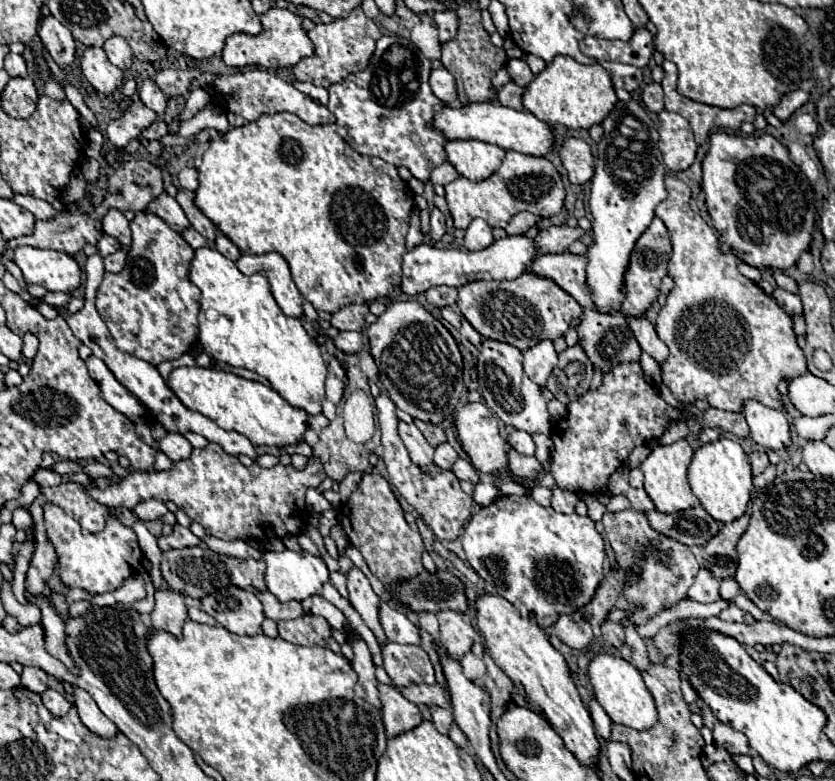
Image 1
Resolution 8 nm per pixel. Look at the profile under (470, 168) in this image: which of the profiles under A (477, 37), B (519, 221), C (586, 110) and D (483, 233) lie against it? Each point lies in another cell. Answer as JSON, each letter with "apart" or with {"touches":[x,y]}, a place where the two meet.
{"A":"apart","B":"apart","C":"apart","D":"apart"}

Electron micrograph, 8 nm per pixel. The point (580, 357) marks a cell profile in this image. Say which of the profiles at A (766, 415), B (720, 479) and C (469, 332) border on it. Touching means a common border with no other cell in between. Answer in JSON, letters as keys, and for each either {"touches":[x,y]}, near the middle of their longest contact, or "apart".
{"A":"apart","B":"apart","C":"apart"}

